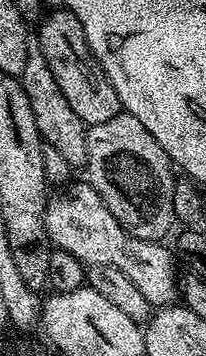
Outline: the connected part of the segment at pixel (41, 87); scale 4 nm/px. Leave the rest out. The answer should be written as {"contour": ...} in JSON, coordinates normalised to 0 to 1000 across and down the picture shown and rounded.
{"contour":[[[146,110],[131,121],[131,166],[97,225],[117,267],[155,301],[184,376],[204,382],[209,399],[272,413],[272,424],[340,466],[413,466],[427,354],[379,331],[369,312],[350,312],[350,301],[330,301],[330,278],[311,278],[311,256],[291,256],[291,244],[233,188],[233,166],[214,166],[214,154],[194,143],[194,121],[175,110]]]}

